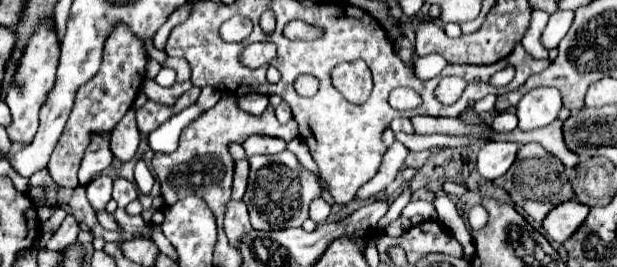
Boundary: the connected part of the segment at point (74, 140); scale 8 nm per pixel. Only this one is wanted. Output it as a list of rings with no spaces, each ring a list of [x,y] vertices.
[[[123,23],[115,25],[115,29],[105,41],[101,67],[93,75],[93,79],[89,79],[85,85],[79,87],[65,131],[59,137],[55,151],[49,159],[47,171],[59,187],[75,189],[79,185],[77,171],[79,171],[81,157],[91,141],[91,135],[111,131],[121,121],[121,117],[127,113],[127,109],[133,107],[133,101],[141,93],[141,85],[145,81],[145,67],[147,67],[145,45],[141,45],[141,41],[133,37],[133,31],[129,29],[129,25],[123,25]]]

